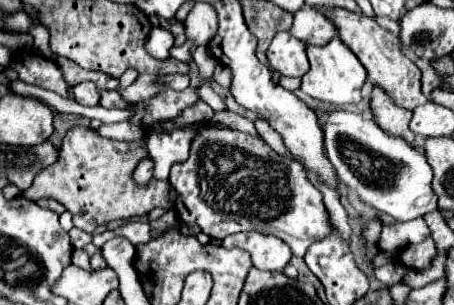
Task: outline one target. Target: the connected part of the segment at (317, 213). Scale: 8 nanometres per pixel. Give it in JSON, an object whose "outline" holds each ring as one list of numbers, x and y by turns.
{"outline":[[158,121,148,127,148,131,172,131,194,127,196,137,192,139,190,157,184,163,176,163,170,169,170,185,176,189,174,209,178,219,184,223,196,223,206,235,214,239,224,239,226,235,238,231,258,231,264,235,274,235,286,241,296,257,304,257,308,247,330,235,332,227,328,223,328,211,322,203,322,193,310,183,306,169,284,155,272,151,260,137,252,137,234,129,216,129,204,123,176,125,174,121]]}

